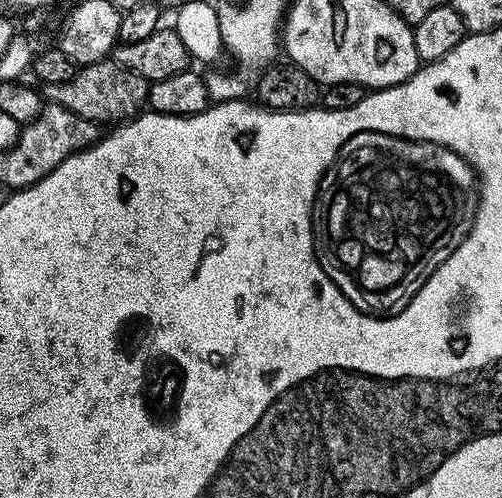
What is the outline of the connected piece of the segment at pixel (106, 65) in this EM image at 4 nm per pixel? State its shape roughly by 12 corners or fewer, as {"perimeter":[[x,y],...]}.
{"perimeter":[[107,58],[45,100],[105,125],[141,114],[149,80]]}

